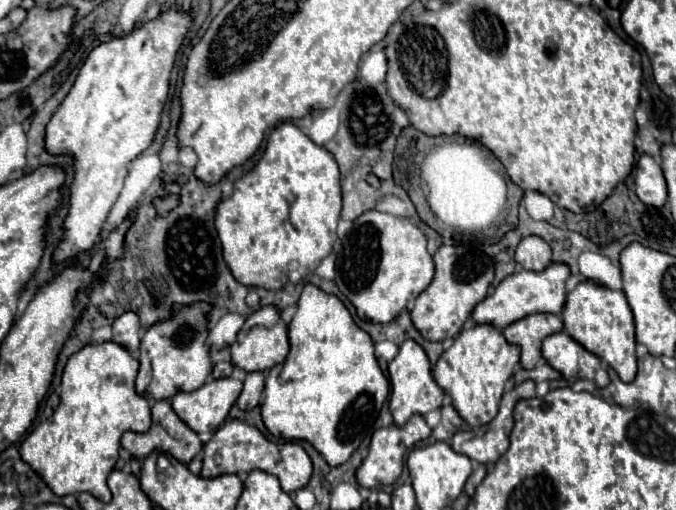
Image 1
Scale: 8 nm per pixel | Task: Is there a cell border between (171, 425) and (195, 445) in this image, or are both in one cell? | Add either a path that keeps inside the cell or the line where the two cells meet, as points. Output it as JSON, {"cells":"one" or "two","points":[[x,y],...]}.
{"cells":"one","points":[[195,442]]}

